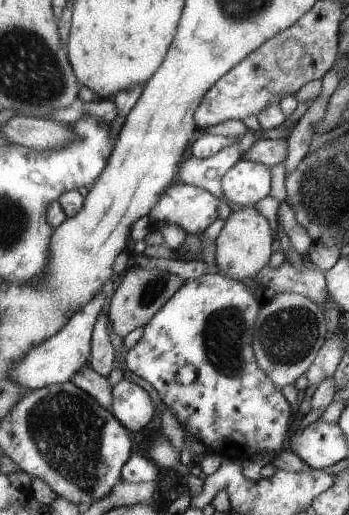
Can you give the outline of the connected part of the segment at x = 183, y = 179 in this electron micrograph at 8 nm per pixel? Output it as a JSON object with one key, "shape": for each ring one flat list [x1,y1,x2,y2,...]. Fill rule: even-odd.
{"shape":[[235,141,228,144,204,159,196,159,189,154,176,170,178,182,202,188,224,200,220,182,224,174,241,158,238,143]]}

